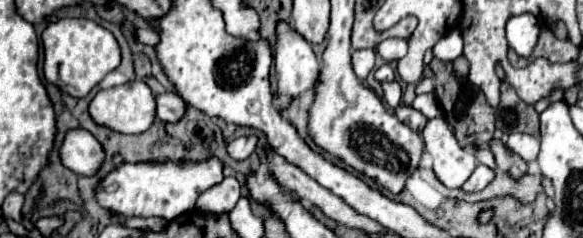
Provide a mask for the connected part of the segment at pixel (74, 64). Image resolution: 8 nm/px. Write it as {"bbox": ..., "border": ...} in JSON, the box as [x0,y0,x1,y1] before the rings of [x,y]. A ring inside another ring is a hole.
{"bbox":[41,17,121,97],"border":[[[65,17],[49,23],[41,35],[43,41],[43,75],[71,97],[85,97],[107,73],[119,67],[121,51],[111,31],[89,19]]]}

